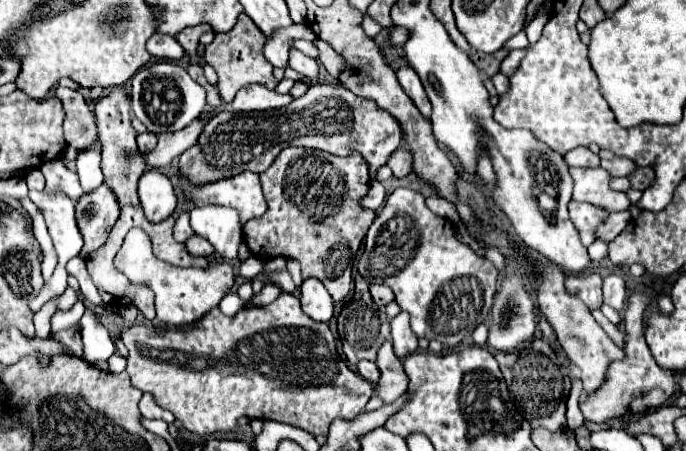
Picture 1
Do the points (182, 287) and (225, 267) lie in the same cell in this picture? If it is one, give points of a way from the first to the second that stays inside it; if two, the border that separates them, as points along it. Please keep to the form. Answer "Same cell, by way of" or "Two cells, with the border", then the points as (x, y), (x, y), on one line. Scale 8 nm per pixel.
Same cell, by way of (188, 281)

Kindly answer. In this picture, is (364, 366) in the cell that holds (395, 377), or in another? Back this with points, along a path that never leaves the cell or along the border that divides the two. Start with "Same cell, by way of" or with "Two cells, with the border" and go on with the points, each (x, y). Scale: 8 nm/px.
Two cells, with the border (376, 362), (377, 366), (379, 367), (379, 370), (381, 371), (379, 383), (376, 385)

